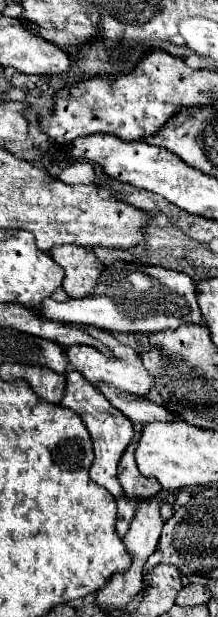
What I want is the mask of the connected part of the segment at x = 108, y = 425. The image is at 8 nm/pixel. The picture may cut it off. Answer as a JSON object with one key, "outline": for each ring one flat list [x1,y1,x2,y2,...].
{"outline":[[69,371,67,373,67,391,65,397,61,399,61,405,67,409,73,409,77,415,81,415,85,427,91,433,93,439,93,449,95,449,95,461,89,469,89,475,95,483,103,485,115,499,123,497,123,489,117,481,117,463,123,455,123,451,127,449,131,437,133,437,133,423,121,413,117,411,91,383,87,383,87,379,83,379,83,375,79,375,77,371]]}

